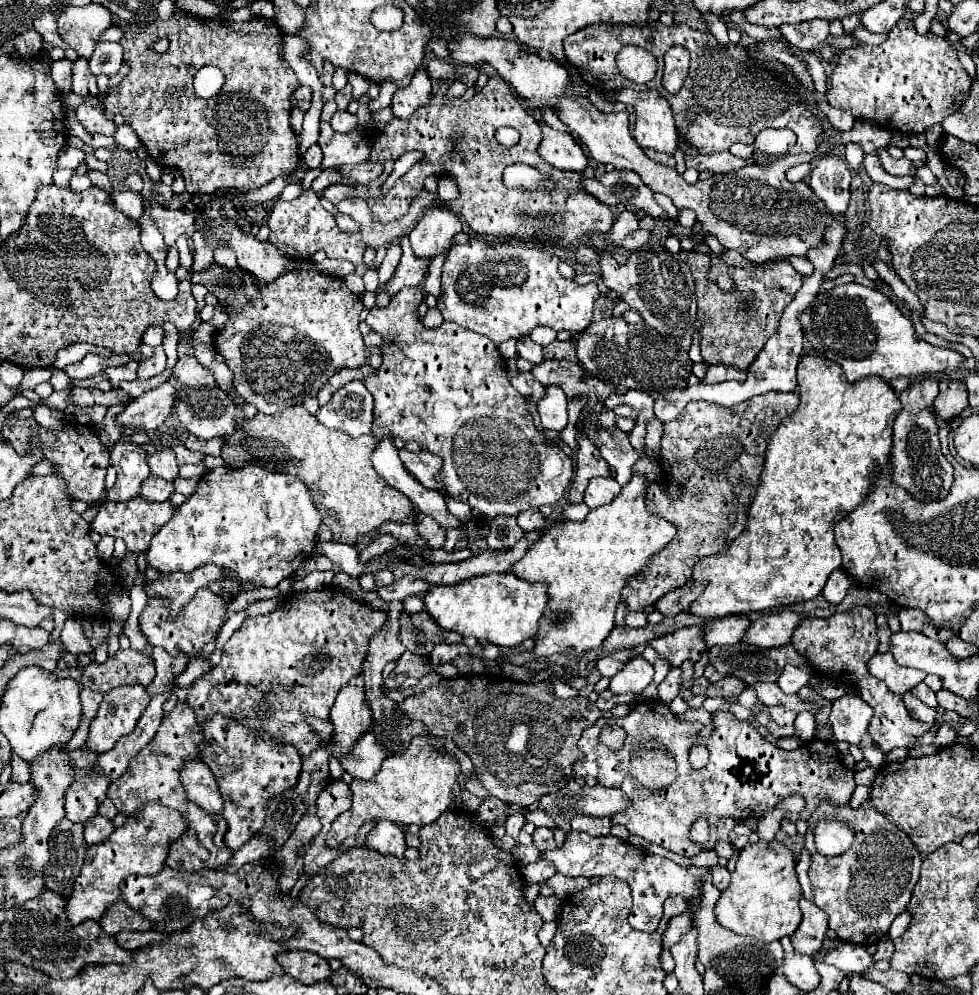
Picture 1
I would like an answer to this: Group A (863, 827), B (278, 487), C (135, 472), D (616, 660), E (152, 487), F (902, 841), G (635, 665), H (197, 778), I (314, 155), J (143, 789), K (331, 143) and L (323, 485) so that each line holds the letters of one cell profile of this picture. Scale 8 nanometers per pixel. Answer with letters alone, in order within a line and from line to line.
A F
B
C
D
E
G
H
I
J
K
L

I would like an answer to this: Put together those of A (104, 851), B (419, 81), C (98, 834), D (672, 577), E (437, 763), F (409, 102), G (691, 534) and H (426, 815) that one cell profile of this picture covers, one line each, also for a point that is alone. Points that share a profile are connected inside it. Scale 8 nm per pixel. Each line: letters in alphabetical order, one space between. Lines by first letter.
A
B F
C
D G
E H

